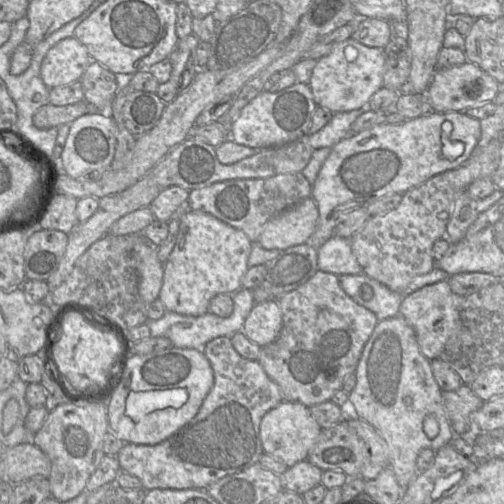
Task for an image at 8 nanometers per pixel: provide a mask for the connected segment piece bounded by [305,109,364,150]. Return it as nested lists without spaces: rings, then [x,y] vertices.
[[[355,109],[334,113],[331,120],[323,128],[314,134],[307,135],[306,141],[314,150],[322,147],[332,148],[350,134],[351,125],[363,111],[363,109]]]

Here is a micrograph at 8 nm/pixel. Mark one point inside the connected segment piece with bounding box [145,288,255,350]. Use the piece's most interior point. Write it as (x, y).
(189, 332)

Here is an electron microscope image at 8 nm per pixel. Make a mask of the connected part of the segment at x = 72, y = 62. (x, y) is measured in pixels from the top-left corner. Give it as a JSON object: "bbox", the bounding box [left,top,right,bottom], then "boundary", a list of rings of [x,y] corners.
{"bbox":[40,36,92,88],"boundary":[[[74,36],[55,44],[45,55],[40,76],[49,88],[65,86],[80,81],[92,61],[85,46]]]}

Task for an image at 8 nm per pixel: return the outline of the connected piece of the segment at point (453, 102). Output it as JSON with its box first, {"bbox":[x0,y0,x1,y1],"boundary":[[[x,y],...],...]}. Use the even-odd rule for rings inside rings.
{"bbox":[426,62,499,112],"boundary":[[[472,62],[447,68],[437,68],[426,90],[426,96],[436,112],[464,111],[465,109],[494,101],[499,83]]]}

